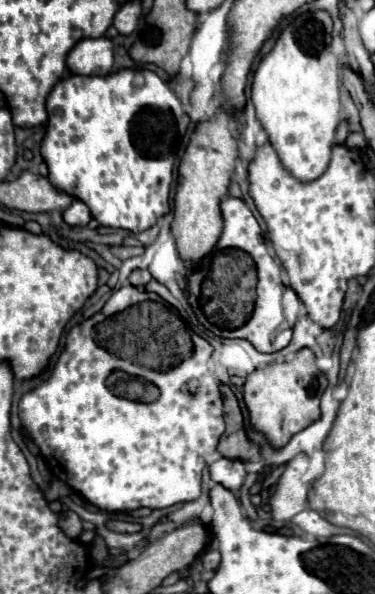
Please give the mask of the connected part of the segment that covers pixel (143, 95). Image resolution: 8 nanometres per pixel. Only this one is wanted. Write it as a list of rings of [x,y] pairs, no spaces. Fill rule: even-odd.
[[[122,69],[106,77],[72,75],[60,81],[46,101],[48,131],[42,141],[42,157],[50,169],[50,181],[90,207],[92,217],[102,227],[126,229],[132,233],[146,231],[158,217],[170,211],[170,183],[174,151],[180,137],[180,121],[188,119],[180,99],[170,87],[148,69]]]

